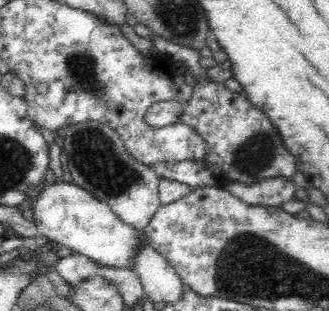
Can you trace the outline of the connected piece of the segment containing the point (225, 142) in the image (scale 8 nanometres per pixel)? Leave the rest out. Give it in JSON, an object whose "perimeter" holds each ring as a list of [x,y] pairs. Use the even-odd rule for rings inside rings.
{"perimeter":[[[157,34],[152,36],[152,42],[163,56],[185,63],[196,83],[189,100],[179,103],[173,99],[152,104],[145,115],[147,124],[161,128],[181,121],[197,131],[205,143],[206,167],[219,180],[250,185],[268,178],[291,179],[296,171],[295,156],[287,151],[277,127],[261,109],[257,109],[241,92],[233,92],[223,83],[207,77],[207,69],[198,63],[202,56],[197,49],[177,45]]]}

